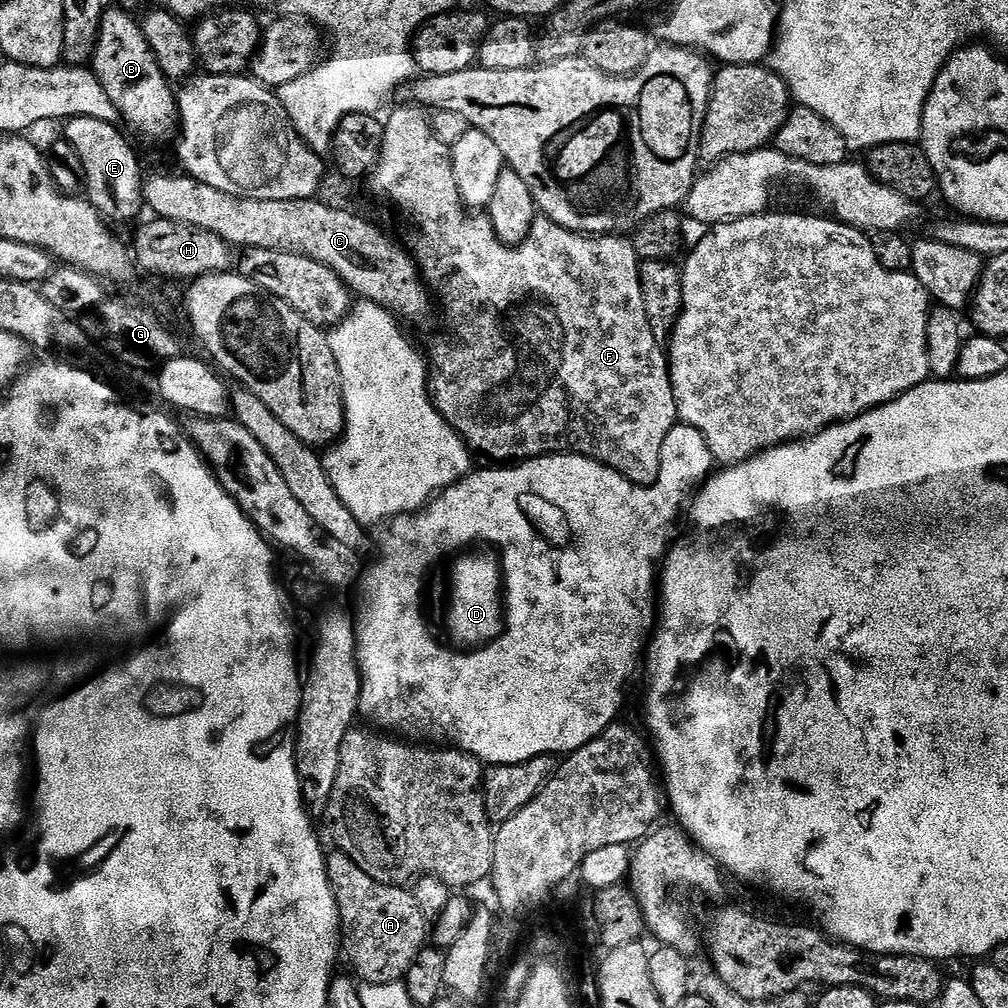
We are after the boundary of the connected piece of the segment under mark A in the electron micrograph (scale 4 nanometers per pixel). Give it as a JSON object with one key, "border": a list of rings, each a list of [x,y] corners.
{"border":[[[356,862],[335,863],[332,873],[341,906],[340,919],[346,925],[346,956],[352,959],[351,971],[361,981],[364,979],[365,985],[401,983],[418,954],[430,944],[430,918],[422,910],[415,891],[398,884],[378,882]]]}

